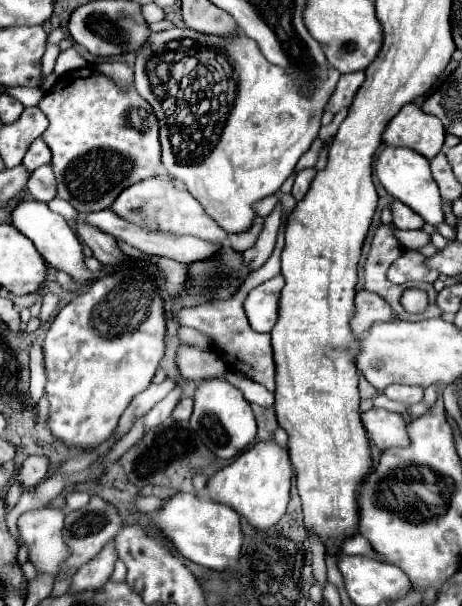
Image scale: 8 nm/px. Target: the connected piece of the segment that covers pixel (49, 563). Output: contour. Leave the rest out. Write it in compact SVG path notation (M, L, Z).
M45 506L19 516L21 540L29 546L29 560L39 572L57 574L63 558L67 558L67 546L61 538L65 512Z

